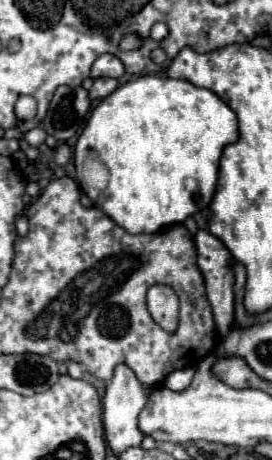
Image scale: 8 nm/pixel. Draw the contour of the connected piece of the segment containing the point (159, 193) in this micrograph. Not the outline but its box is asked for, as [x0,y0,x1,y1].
[74,76,240,232]

